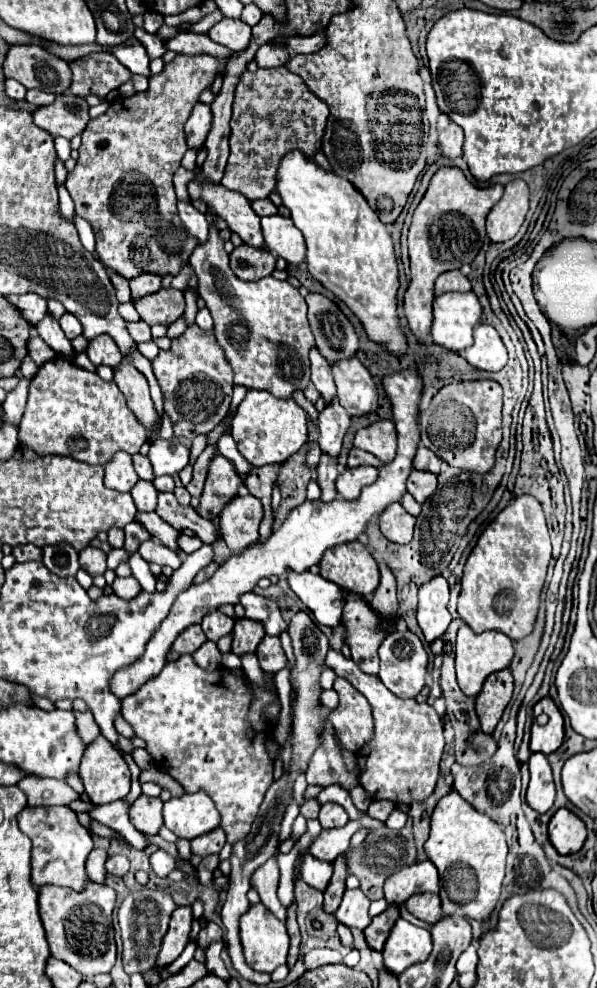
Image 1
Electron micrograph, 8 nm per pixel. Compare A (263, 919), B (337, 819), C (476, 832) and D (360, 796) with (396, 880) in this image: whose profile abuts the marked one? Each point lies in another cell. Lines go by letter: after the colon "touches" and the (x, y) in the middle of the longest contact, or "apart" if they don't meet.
A: apart
B: apart
C: touches (438, 873)
D: apart

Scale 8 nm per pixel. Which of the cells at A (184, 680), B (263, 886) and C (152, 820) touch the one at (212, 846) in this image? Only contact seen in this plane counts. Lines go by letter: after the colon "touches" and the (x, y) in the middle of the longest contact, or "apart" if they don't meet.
A: touches (224, 833)
B: apart
C: apart

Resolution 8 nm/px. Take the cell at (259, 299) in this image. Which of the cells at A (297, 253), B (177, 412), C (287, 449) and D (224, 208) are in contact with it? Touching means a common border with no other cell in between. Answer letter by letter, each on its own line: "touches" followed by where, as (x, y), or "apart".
A: apart
B: touches (224, 356)
C: touches (270, 394)
D: touches (214, 211)

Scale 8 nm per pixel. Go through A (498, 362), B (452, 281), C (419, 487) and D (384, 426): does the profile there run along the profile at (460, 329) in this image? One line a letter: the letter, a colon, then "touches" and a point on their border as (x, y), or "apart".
A: touches (473, 335)
B: touches (452, 291)
C: apart
D: apart

